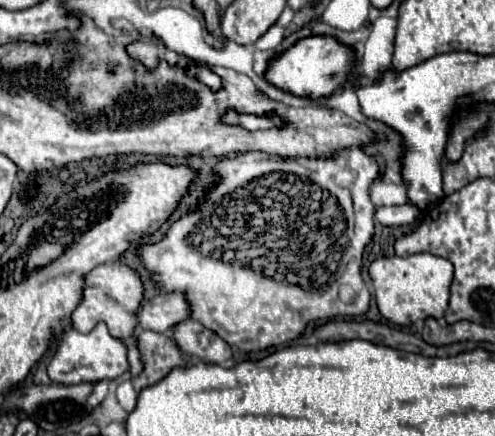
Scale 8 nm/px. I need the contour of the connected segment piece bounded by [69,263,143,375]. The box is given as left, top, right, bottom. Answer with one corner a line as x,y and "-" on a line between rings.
105,263
105,265
97,265
95,269
91,269
83,277
83,283
85,283
83,299
69,317
73,329
77,329
79,333
89,333
99,321
107,323
111,335
115,335
127,343
131,375
135,375
135,371
139,371
139,355
135,355
133,331
137,327
137,309
139,309
141,297
143,297
143,287
141,287
139,275
121,263

